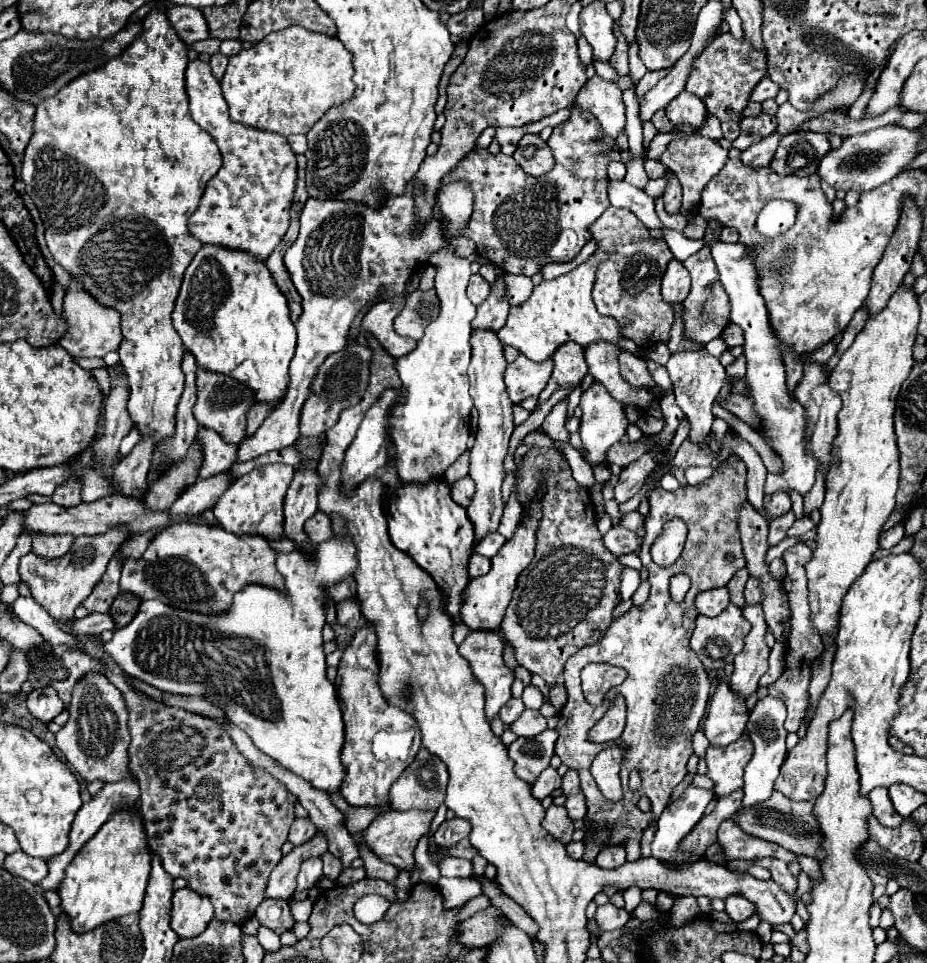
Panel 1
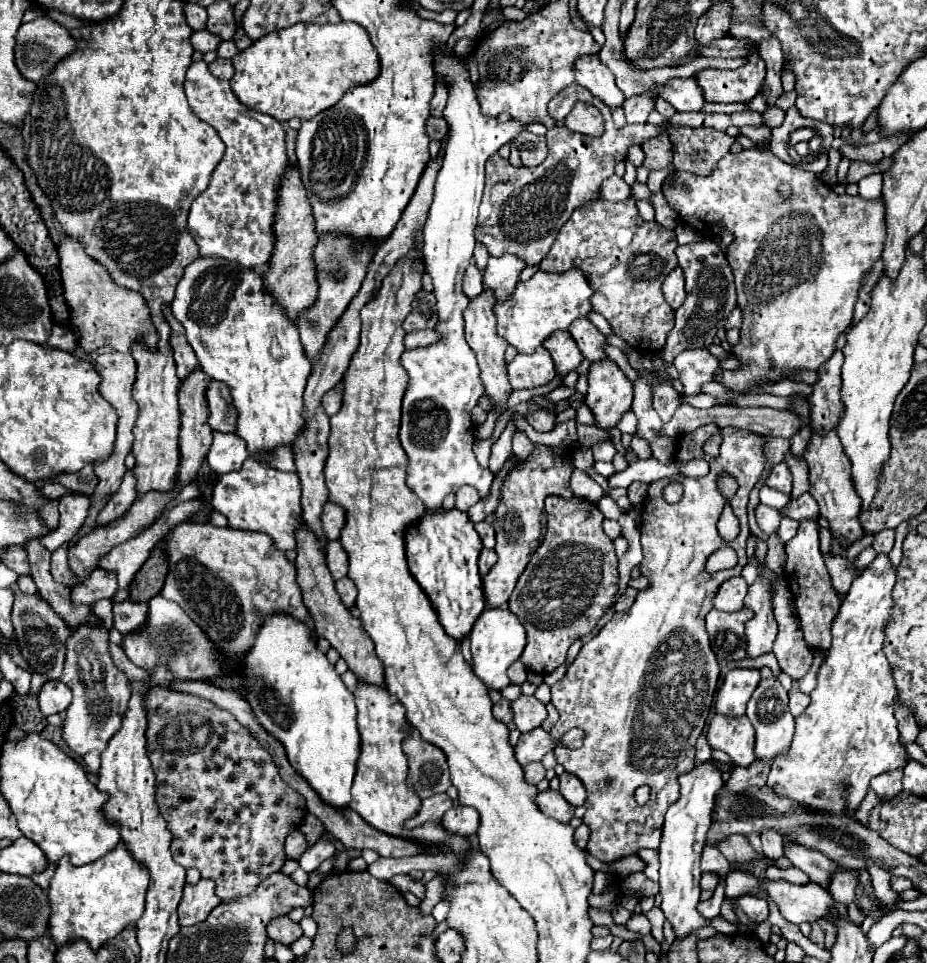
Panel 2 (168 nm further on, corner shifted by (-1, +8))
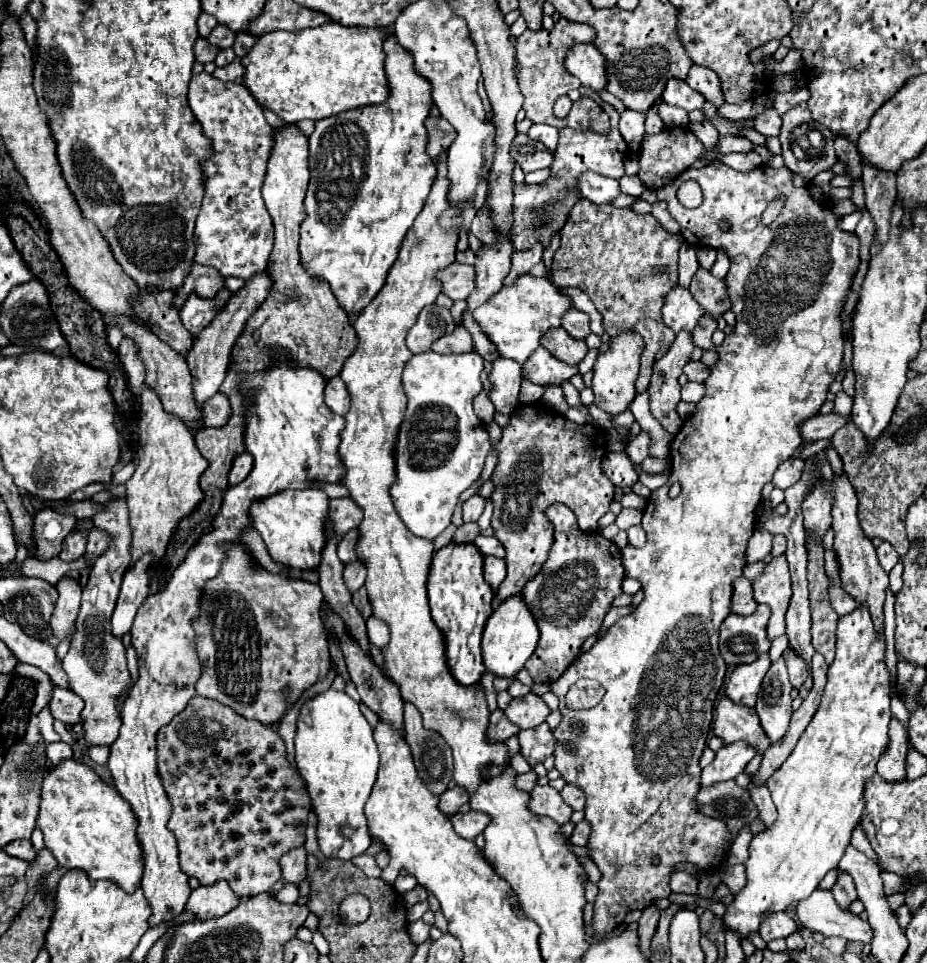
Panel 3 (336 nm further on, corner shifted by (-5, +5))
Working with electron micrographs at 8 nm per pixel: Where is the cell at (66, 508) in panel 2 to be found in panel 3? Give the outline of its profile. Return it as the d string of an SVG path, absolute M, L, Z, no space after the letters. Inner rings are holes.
M70 531L62 543L62 551L60 551L60 559L62 561L74 561L80 555L84 555L84 547L86 547L86 539L88 535L78 535L78 531Z

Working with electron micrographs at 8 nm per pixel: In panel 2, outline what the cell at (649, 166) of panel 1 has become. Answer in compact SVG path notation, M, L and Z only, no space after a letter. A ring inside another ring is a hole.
M670 166L670 168L666 168L666 170L651 171L649 173L648 188L652 190L652 194L660 192L660 188L662 188L662 182L664 182L664 178L666 178L668 174L672 174L672 172L674 172L674 166Z

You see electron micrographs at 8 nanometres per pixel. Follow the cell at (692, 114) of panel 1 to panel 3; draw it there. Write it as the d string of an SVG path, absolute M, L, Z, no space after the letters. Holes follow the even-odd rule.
M670 79L664 87L662 99L670 105L682 107L686 111L694 111L694 109L702 109L706 99L702 95L698 95L698 91L694 91L686 81L682 79Z

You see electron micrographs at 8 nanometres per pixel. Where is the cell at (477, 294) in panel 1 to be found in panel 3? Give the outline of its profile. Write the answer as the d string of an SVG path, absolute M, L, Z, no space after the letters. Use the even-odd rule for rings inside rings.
M452 263L438 273L438 279L442 281L442 291L450 299L466 299L474 289L474 267L464 263Z

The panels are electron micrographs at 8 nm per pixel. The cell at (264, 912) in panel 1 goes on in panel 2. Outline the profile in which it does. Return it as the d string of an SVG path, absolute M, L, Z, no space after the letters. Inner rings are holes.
M284 916L282 920L274 920L274 924L270 924L268 936L274 942L280 942L284 946L292 946L302 936L302 930L288 916Z

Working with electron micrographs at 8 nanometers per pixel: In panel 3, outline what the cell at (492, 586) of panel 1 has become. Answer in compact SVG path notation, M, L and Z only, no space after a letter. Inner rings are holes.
M518 405L496 449L498 465L492 475L496 485L492 493L492 527L506 549L508 575L494 597L502 603L502 599L520 593L524 583L540 571L548 557L552 547L552 523L546 519L544 509L552 503L564 503L572 507L584 531L594 531L598 529L598 519L612 503L614 485L600 469L600 461L606 453L604 431L592 425L576 425L564 415L548 411L544 405Z

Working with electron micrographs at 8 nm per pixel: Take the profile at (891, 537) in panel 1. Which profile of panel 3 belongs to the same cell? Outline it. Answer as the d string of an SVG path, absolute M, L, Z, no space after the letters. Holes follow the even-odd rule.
M886 541L876 549L876 553L878 553L878 561L880 561L880 565L882 565L884 571L890 571L896 565L896 561L900 559L900 555L896 553L896 549L890 543L886 543Z

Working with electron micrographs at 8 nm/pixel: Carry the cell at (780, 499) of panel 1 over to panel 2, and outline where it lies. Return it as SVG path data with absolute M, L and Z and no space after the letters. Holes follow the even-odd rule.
M786 462L776 464L776 466L772 468L766 484L768 484L770 488L776 488L776 490L784 492L784 494L790 494L790 490L792 490L792 474L790 474L788 464L786 464Z

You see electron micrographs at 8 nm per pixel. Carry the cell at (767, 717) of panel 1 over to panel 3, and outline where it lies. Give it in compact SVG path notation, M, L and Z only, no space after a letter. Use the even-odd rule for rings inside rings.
M778 659L768 669L756 703L760 725L768 735L770 743L778 743L778 739L782 739L788 731L790 717L792 717L790 691L792 691L792 685L788 681L786 665L782 659Z

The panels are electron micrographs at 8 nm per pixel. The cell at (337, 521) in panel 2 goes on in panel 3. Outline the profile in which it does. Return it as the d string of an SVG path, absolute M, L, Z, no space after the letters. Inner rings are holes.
M350 497L330 499L330 521L334 533L342 537L346 535L346 531L358 527L358 523L362 521L362 509Z

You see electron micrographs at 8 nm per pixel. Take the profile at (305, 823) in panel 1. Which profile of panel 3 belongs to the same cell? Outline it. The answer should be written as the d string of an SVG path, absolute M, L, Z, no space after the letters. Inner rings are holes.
M296 847L294 851L282 855L280 867L282 867L282 879L286 883L300 883L306 877L306 849Z

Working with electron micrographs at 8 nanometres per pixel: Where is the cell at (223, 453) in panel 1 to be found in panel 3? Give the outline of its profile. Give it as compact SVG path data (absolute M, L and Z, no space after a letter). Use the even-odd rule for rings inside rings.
M244 451L244 453L240 453L240 455L234 457L232 469L230 469L230 475L228 475L228 483L230 485L242 483L248 477L250 471L252 471L252 455Z

